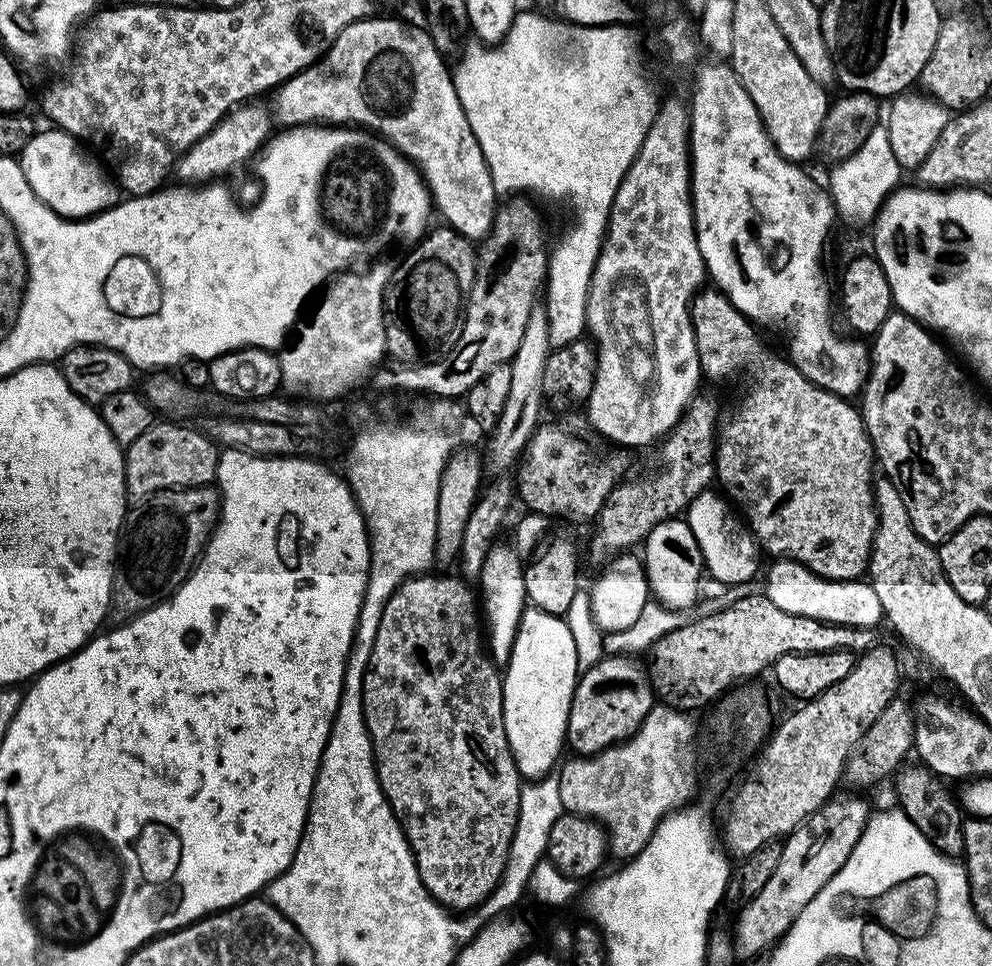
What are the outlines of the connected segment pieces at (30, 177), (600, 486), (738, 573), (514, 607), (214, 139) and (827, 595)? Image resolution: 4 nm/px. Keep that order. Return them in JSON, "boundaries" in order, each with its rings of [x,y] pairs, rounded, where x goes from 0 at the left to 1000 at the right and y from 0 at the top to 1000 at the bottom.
{"boundaries":[[[[51,136],[29,140],[26,151],[18,158],[20,175],[36,204],[66,226],[100,224],[122,210],[123,199],[116,185],[111,184],[110,179],[86,156],[82,146],[70,137]]],[[[550,439],[536,448],[523,477],[524,490],[520,493],[524,500],[522,518],[524,513],[533,531],[544,531],[553,536],[570,534],[577,538],[581,530],[601,536],[608,527],[614,506],[623,501],[620,482],[604,476],[583,452],[576,451],[571,444]]],[[[713,507],[700,514],[693,524],[692,537],[706,566],[713,595],[718,595],[726,605],[750,605],[761,598],[768,571],[753,541],[743,533],[739,523],[722,509]]],[[[497,565],[492,571],[482,599],[482,606],[488,612],[486,634],[490,639],[490,667],[494,672],[495,682],[504,689],[511,688],[512,682],[516,680],[516,670],[518,669],[520,653],[524,647],[524,637],[527,636],[530,628],[528,616],[529,585],[524,584],[523,579],[525,577],[519,566],[503,567],[503,565]]],[[[250,106],[231,116],[218,131],[180,163],[179,174],[181,172],[181,182],[185,185],[182,187],[214,188],[226,184],[229,178],[244,173],[250,165],[251,169],[265,154],[272,141],[272,116],[269,111],[261,112],[258,108]]],[[[782,578],[774,588],[774,609],[772,616],[780,623],[780,627],[788,627],[796,636],[808,636],[813,640],[827,642],[831,646],[852,646],[858,650],[882,651],[883,645],[891,638],[889,625],[885,621],[878,604],[866,600],[835,600],[831,596],[821,594],[803,580]]]]}

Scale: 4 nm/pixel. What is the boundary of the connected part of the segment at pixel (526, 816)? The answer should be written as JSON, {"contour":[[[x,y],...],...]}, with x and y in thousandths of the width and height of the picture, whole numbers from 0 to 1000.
{"contour":[[[557,797],[549,804],[527,813],[525,817],[523,847],[520,852],[519,865],[515,872],[515,880],[512,883],[512,892],[508,896],[508,908],[504,910],[504,916],[496,922],[496,927],[486,937],[486,944],[489,944],[489,949],[492,950],[507,945],[504,944],[507,940],[518,939],[523,934],[524,927],[529,927],[535,903],[549,885],[554,856],[563,846],[569,843],[566,834],[564,798]]]}

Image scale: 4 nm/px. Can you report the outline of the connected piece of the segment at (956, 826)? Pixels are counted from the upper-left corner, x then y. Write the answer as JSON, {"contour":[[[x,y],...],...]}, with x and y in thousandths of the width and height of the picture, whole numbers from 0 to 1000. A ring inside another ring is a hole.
{"contour":[[[922,789],[912,790],[910,794],[902,800],[903,807],[903,824],[907,827],[905,832],[906,840],[913,843],[913,847],[917,847],[917,851],[921,851],[921,855],[925,855],[925,859],[929,859],[929,863],[940,873],[943,878],[952,886],[968,888],[972,885],[972,851],[973,842],[970,840],[969,833],[952,817],[950,808],[944,804],[945,800],[941,796],[932,793],[930,790]]]}

